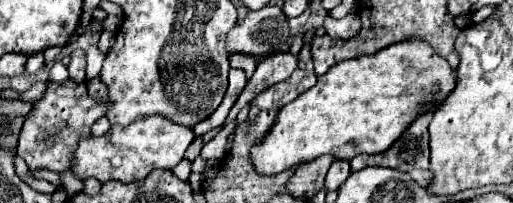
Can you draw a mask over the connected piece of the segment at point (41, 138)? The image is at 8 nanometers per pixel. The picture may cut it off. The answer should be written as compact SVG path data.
M67 80L63 84L49 82L45 94L33 102L33 110L27 114L21 136L17 156L21 156L29 170L51 170L51 172L67 172L71 170L73 152L79 146L81 136L91 136L91 126L95 120L105 116L107 104L99 104L89 98L87 86L75 80Z

